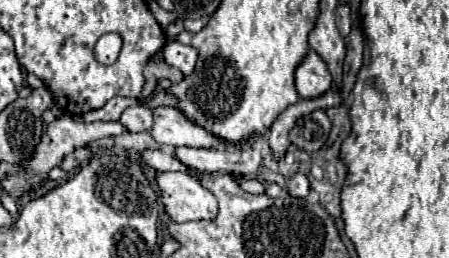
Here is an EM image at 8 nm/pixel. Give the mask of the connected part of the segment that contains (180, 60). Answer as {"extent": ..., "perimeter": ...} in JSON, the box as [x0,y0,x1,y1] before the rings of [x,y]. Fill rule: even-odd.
{"extent":[164,41,198,75],"perimeter":[[[172,41],[164,49],[164,61],[172,67],[178,67],[184,75],[192,73],[194,65],[196,65],[196,57],[198,57],[196,49],[192,49],[190,45],[182,45],[178,41]]]}

